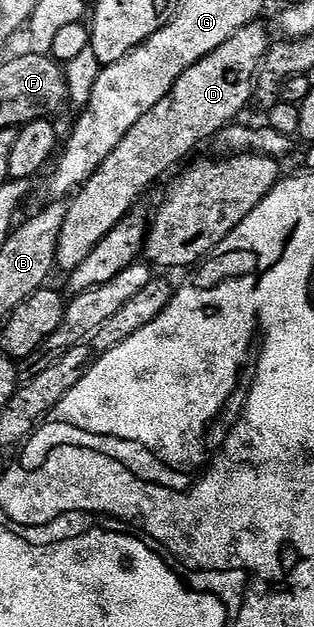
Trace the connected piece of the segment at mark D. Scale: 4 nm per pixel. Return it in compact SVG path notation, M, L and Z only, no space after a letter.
M257 22L242 26L242 30L222 42L218 50L190 66L190 70L178 78L172 93L162 98L150 114L130 126L126 138L114 146L114 154L110 154L84 187L71 197L56 251L56 268L62 270L61 273L73 272L90 255L90 250L141 203L140 195L155 180L162 179L175 164L183 165L199 144L206 143L211 136L213 139L239 117L236 115L247 104L253 103L256 75L270 47L268 32L262 25Z

